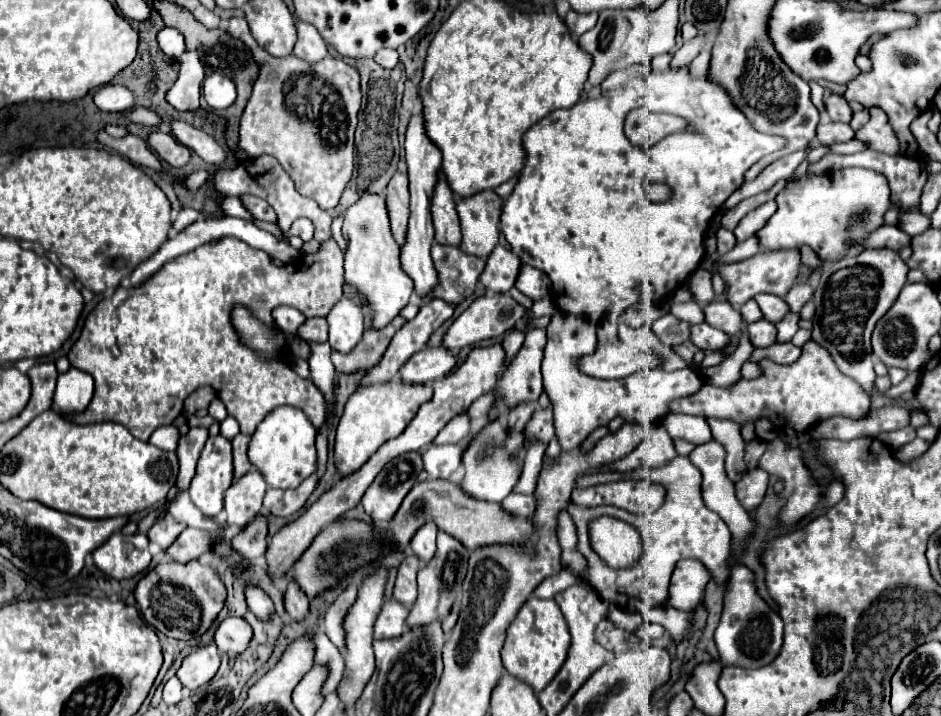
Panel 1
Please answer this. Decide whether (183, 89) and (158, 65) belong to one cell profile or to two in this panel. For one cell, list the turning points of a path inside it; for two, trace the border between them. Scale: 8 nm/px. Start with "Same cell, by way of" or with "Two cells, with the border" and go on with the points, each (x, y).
Two cells, with the border (178, 61), (179, 76), (177, 77), (176, 83), (166, 92), (165, 99), (177, 111), (186, 111), (187, 113), (194, 113)

